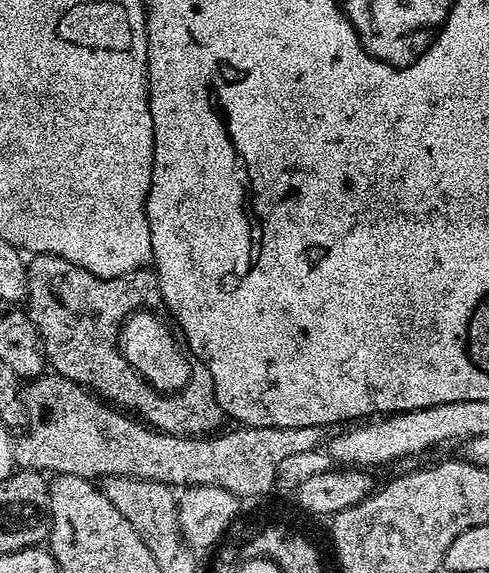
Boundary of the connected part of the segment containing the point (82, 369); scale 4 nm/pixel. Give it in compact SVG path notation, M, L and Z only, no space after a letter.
M38 254L29 261L28 294L24 308L41 337L45 359L57 375L88 386L103 401L121 406L127 413L137 414L157 431L173 436L205 436L221 429L224 421L208 366L200 362L191 363L190 380L182 390L163 394L150 387L135 372L119 349L122 325L131 313L162 307L158 273L149 267L139 268L126 276L101 280L59 256Z

